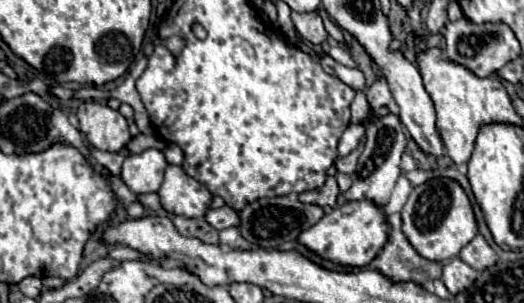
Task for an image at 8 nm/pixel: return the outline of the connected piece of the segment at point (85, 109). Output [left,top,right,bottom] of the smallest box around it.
[77,100,131,152]

